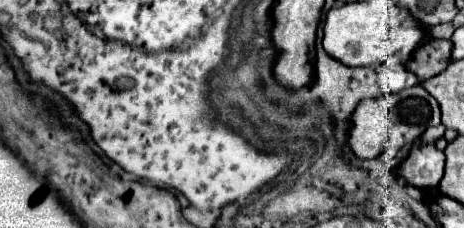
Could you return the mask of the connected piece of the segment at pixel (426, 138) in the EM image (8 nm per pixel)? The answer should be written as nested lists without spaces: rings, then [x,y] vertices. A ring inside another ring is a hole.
[[[442,124],[436,126],[436,128],[428,128],[428,130],[422,134],[422,144],[436,144],[436,140],[444,136],[444,130],[446,130],[446,128],[444,128]]]

